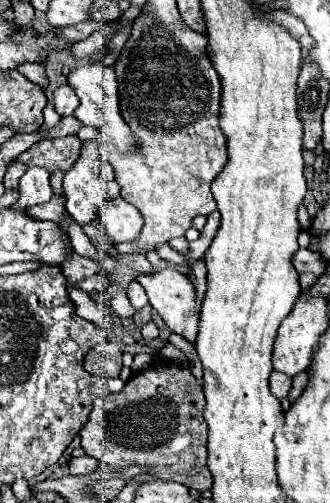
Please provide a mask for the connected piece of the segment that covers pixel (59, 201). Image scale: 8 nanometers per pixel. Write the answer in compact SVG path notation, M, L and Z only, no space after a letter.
M54 196L50 202L42 204L42 206L32 206L32 210L26 210L26 214L30 218L36 220L52 220L52 222L60 222L66 216L66 208L64 208L64 198Z

